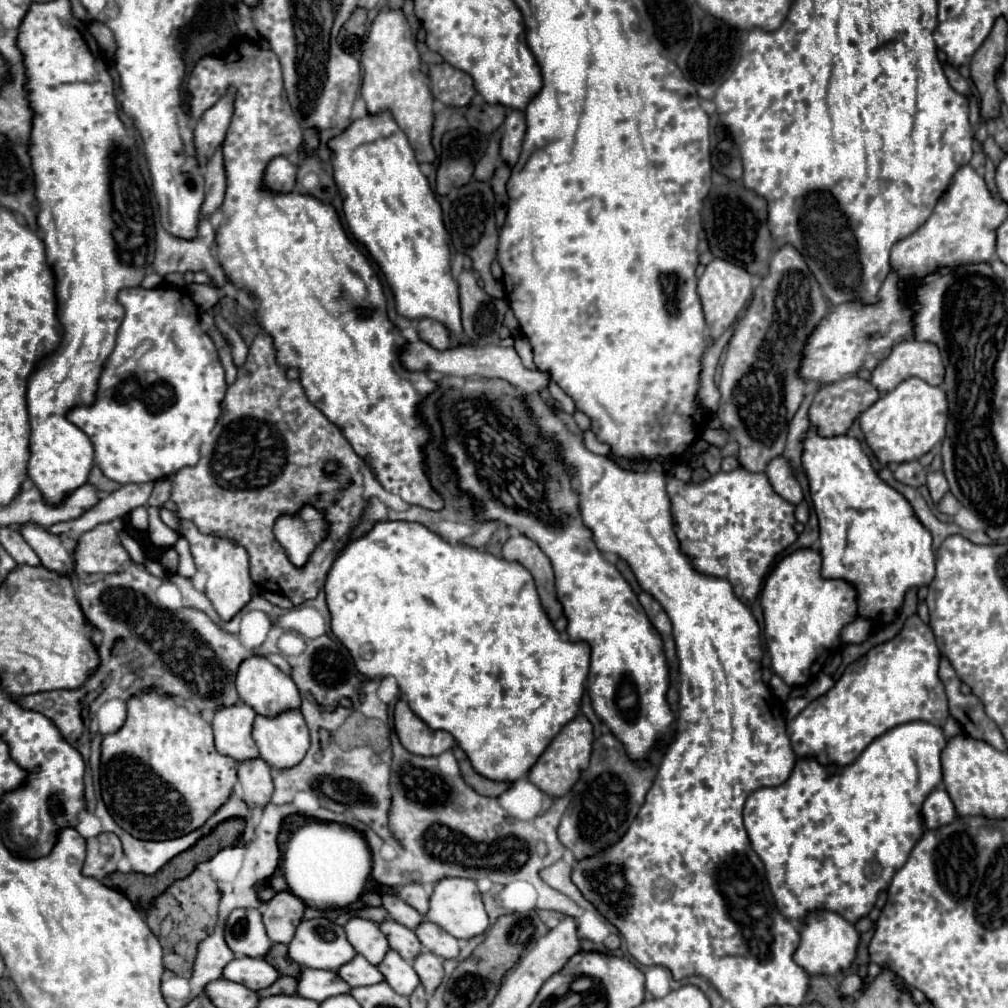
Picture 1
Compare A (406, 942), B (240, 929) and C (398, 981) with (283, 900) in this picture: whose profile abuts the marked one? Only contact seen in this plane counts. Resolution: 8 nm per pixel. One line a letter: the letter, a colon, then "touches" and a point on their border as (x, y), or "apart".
A: apart
B: touches (265, 926)
C: apart

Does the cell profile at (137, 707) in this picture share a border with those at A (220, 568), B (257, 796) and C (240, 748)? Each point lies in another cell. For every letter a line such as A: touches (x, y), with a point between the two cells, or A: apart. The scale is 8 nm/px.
A: apart
B: touches (236, 774)
C: touches (216, 747)

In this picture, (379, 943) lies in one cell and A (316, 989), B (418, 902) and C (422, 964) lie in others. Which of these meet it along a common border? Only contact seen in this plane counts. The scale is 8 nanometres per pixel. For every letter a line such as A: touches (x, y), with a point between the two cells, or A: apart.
A: apart
B: apart
C: apart

